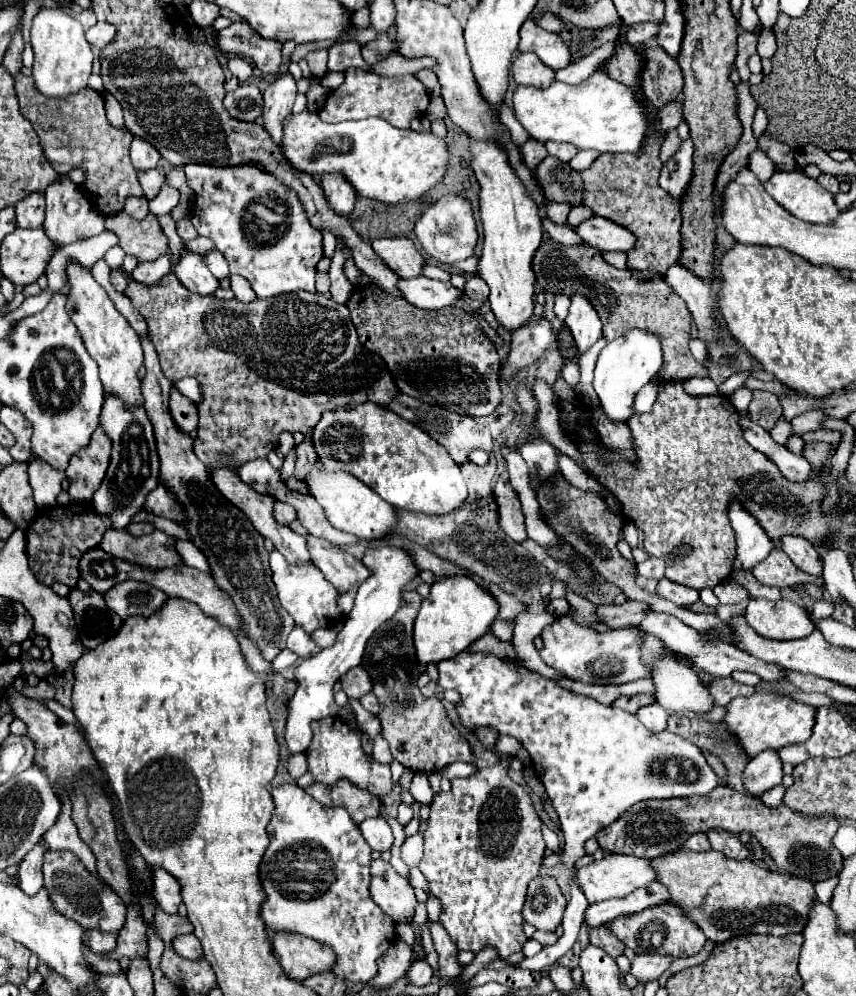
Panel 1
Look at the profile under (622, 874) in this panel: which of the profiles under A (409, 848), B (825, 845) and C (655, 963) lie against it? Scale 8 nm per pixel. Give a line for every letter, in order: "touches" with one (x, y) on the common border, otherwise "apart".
A: apart
B: touches (628, 854)
C: apart

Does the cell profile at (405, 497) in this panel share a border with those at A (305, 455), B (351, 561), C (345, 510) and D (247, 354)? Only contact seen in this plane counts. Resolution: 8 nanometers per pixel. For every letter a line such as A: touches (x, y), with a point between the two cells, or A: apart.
A: touches (313, 446)
B: apart
C: touches (357, 479)
D: touches (347, 408)

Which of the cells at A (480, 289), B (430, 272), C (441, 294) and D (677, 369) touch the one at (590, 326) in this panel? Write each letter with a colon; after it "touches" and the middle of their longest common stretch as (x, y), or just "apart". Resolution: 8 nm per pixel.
A: apart
B: apart
C: apart
D: touches (593, 309)

